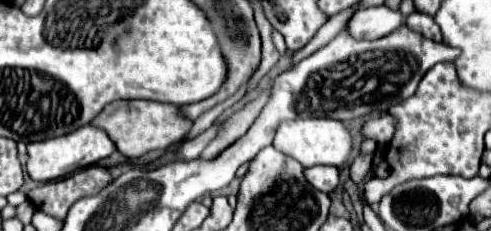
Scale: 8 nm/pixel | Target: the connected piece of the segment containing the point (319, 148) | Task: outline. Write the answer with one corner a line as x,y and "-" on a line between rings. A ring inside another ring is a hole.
316,117
294,119
280,123
274,137
274,147
300,161
304,167
314,167
314,165
342,167
344,163
348,163
352,153
352,135
344,127
344,123
336,119
316,119

